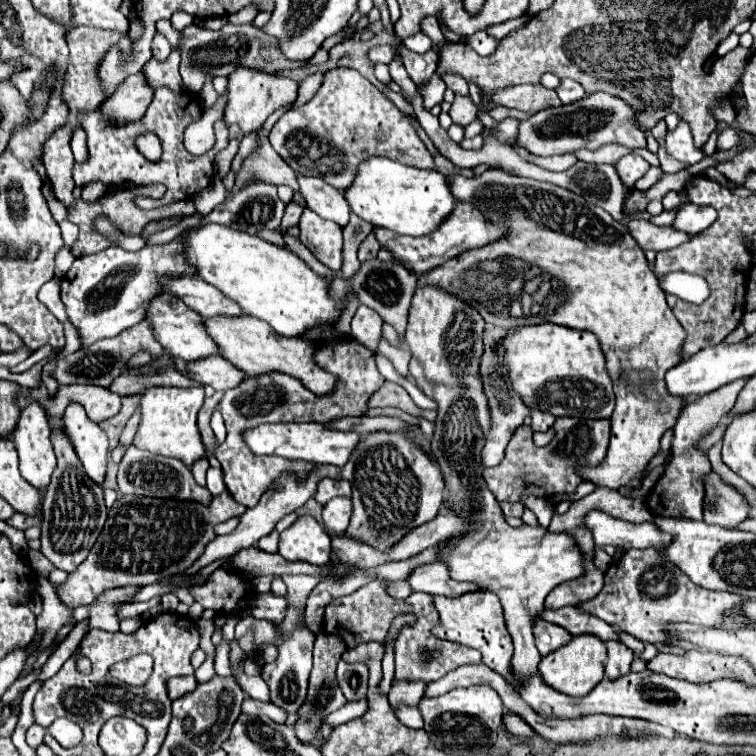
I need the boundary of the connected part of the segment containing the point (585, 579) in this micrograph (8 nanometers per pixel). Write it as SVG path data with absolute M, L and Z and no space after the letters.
M586 560L586 574L578 580L566 582L556 586L552 594L546 598L546 608L562 608L566 604L582 604L592 600L604 586L604 574L592 564L592 560Z

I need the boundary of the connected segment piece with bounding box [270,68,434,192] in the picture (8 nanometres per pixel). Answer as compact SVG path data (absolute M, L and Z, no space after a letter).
M352 68L328 70L316 96L304 106L286 112L276 122L270 142L292 170L302 176L322 178L340 192L352 186L360 162L372 156L386 156L416 168L434 168L432 156L408 116Z

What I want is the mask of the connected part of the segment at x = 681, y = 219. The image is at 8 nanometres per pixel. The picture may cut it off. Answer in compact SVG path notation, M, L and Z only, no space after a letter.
M684 204L676 216L674 226L688 234L700 234L702 230L712 226L714 220L716 220L716 210L712 206Z

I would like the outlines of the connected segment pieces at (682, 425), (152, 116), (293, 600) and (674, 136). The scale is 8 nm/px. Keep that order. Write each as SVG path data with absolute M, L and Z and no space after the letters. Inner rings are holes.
M736 380L730 382L728 386L722 386L720 390L702 396L696 402L688 402L686 408L682 410L676 426L674 426L674 440L672 440L672 462L666 466L666 472L662 474L662 478L658 480L658 484L654 486L648 502L650 508L654 512L654 516L670 516L670 518L692 518L692 520L702 520L702 500L704 500L704 484L700 482L700 478L704 474L708 474L708 470L712 470L710 460L706 456L706 452L698 450L696 444L698 440L712 430L720 418L724 414L730 412L730 408L734 406L738 392L744 388L742 386L744 380Z
M160 90L156 92L150 108L146 110L146 116L140 120L128 122L128 124L112 124L100 114L100 106L88 114L80 114L80 124L86 130L90 138L90 156L82 164L74 164L74 182L76 186L86 186L88 182L104 182L108 186L118 186L122 182L134 182L136 186L146 186L146 184L164 184L166 186L166 196L160 200L160 206L188 200L200 190L204 190L214 176L214 158L216 154L226 146L228 138L228 128L224 122L216 122L216 146L206 152L204 156L192 156L190 152L184 150L184 130L190 122L198 120L202 116L200 102L202 98L196 92L182 92L176 94L174 90ZM142 132L158 132L162 134L162 158L158 162L150 162L142 158L142 154L136 150L134 140Z
M308 574L298 575L282 575L281 579L288 584L288 614L286 614L286 620L282 622L282 630L286 632L292 632L300 618L302 618L302 610L304 610L304 602L308 598L308 594L314 590L314 586L322 580L324 576L318 574L318 576L308 576Z
M680 122L674 132L668 132L666 148L668 148L670 156L674 156L676 160L682 160L682 162L698 162L698 158L704 158L702 150L694 148L692 134L690 134L686 122Z

